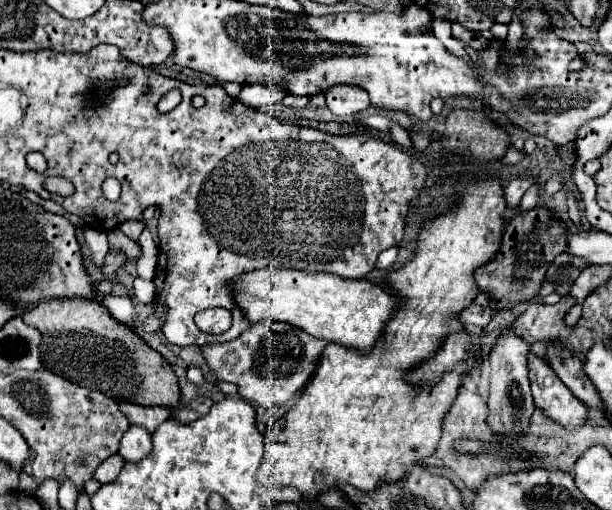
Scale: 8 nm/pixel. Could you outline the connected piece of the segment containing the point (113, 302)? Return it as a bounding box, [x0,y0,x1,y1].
[103,294,137,328]

